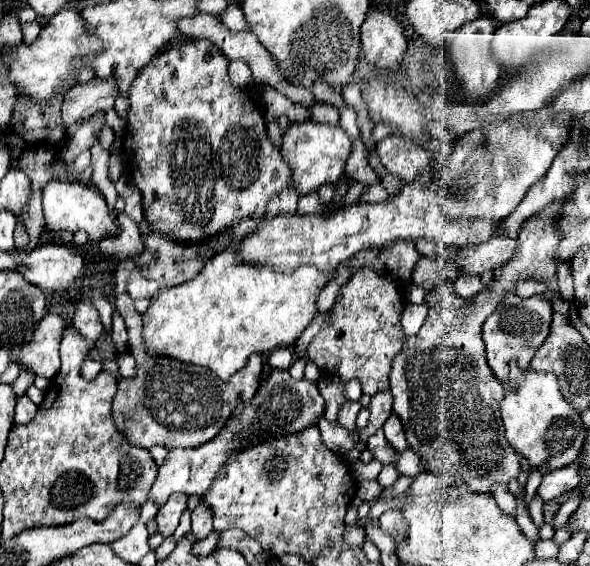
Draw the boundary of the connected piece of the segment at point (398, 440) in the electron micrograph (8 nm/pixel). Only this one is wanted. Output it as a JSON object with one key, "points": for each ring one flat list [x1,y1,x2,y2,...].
{"points":[[392,414,392,416,386,420,386,424,384,424,384,434,386,434,388,444,390,444,394,450,402,452,402,450,408,448,408,442,406,442,406,436,404,436,404,428,402,428,400,418,398,418,396,414]]}

